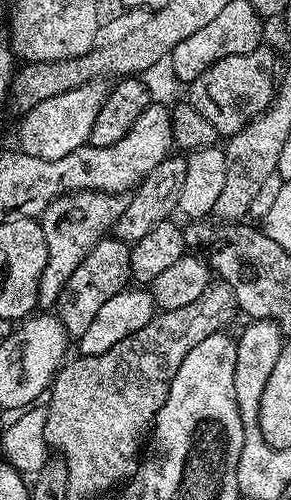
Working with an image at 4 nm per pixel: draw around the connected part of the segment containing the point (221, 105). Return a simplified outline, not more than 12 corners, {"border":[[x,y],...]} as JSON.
{"border":[[228,55],[189,82],[189,104],[219,135],[270,106],[274,57]]}

